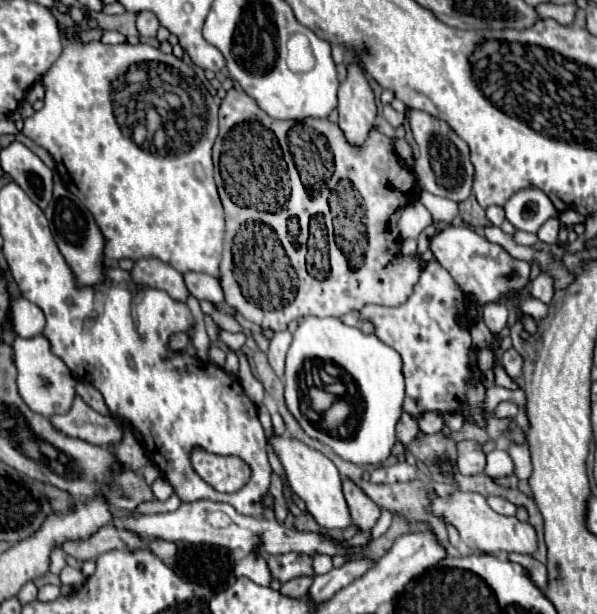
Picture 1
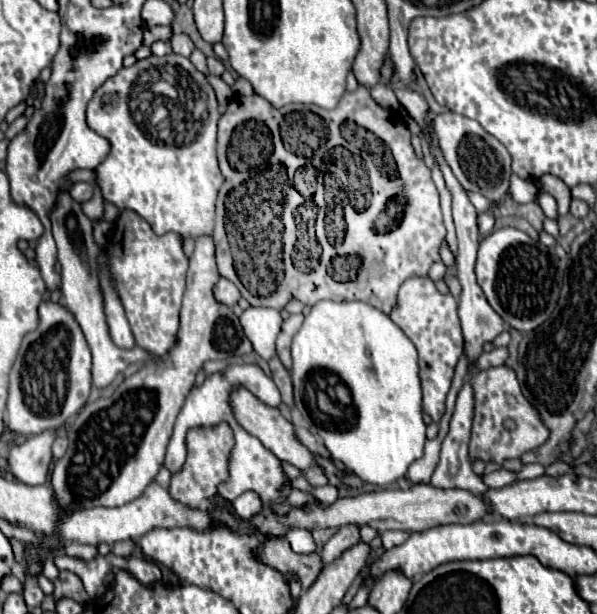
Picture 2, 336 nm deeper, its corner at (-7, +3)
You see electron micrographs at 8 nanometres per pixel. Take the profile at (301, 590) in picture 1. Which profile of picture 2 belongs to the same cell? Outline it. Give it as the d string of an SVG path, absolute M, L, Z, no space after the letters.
M346 524L326 542L320 556L328 564L328 562L336 560L338 556L342 556L342 552L346 552L348 548L352 548L358 542L360 542L360 528L356 524Z

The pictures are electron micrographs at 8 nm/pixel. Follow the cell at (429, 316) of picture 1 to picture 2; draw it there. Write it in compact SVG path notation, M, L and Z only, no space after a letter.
M410 278L400 286L398 304L390 318L400 326L400 330L412 340L420 356L420 380L422 380L422 410L432 418L434 424L440 422L446 412L446 394L450 390L456 362L464 350L460 320L456 314L456 300L452 294L440 294L430 278Z

